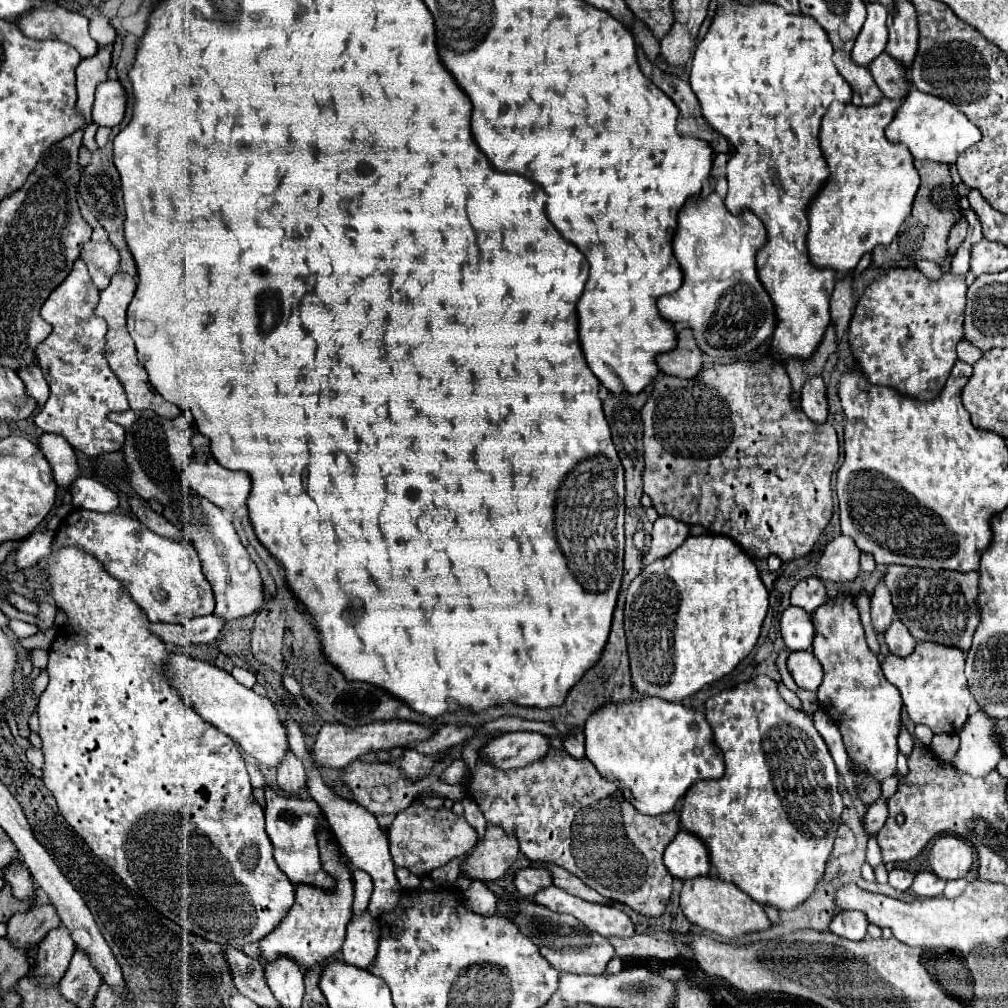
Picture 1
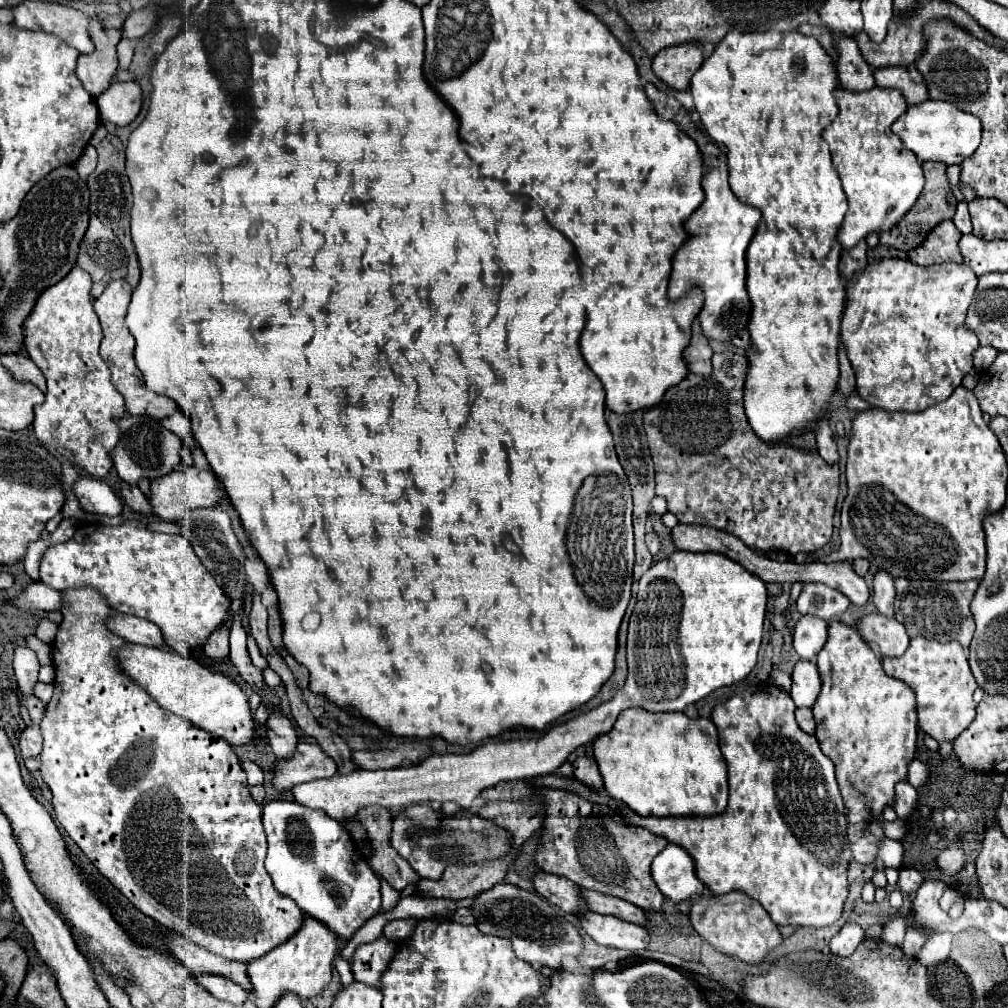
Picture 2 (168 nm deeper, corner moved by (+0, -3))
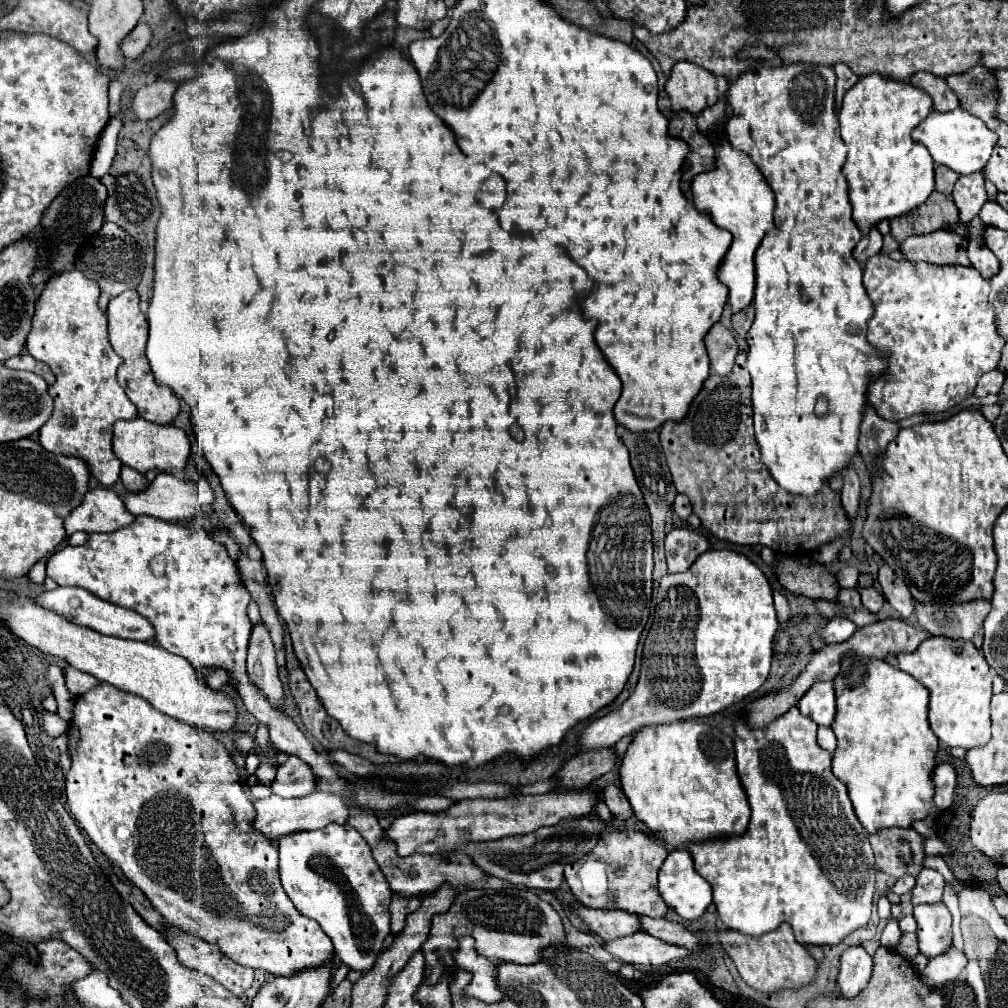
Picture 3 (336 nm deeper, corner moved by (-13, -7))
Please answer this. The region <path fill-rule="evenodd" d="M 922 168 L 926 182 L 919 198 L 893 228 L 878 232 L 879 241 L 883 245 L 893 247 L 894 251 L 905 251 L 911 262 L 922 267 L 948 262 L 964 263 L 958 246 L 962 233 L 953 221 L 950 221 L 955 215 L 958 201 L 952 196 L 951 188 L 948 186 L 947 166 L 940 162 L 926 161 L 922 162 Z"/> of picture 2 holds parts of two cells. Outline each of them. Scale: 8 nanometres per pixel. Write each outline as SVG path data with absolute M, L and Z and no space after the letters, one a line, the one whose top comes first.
M926 161L922 162L922 168L926 182L912 209L900 218L899 223L896 223L893 228L878 232L879 241L883 245L893 247L894 251L900 249L907 252L909 249L916 247L927 237L927 233L930 233L935 225L950 220L955 215L958 201L952 196L951 188L948 186L947 166L940 162Z
M942 221L927 233L927 237L906 252L908 259L916 265L926 267L941 263L964 263L958 246L962 233L953 221Z

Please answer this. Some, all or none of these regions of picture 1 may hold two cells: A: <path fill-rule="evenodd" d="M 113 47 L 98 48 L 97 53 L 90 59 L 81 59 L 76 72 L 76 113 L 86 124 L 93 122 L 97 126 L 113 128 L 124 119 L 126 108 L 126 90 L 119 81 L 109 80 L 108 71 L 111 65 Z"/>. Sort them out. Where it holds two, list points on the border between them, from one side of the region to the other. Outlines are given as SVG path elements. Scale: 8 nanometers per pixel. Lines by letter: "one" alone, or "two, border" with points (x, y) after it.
A: two, border (108, 79), (100, 83), (93, 94), (91, 106), (92, 121)

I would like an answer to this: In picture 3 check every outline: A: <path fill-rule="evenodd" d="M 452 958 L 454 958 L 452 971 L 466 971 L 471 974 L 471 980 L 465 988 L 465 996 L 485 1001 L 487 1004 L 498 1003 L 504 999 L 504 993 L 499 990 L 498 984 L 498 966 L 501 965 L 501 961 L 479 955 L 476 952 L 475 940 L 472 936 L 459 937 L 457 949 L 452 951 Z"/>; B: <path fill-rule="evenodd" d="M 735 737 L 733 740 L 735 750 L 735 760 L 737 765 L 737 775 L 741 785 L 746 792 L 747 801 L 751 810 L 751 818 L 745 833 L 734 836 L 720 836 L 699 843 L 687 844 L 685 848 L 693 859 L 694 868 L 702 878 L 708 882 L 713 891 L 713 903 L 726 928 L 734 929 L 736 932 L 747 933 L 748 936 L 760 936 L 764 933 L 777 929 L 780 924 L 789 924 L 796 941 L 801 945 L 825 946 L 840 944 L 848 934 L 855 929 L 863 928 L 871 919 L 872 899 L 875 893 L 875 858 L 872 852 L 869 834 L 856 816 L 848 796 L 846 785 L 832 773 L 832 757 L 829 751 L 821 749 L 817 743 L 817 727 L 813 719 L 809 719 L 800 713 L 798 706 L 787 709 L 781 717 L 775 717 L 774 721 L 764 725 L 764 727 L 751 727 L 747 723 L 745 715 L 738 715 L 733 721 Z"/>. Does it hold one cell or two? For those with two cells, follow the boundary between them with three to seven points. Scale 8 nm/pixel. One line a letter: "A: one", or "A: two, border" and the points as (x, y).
A: one
B: one

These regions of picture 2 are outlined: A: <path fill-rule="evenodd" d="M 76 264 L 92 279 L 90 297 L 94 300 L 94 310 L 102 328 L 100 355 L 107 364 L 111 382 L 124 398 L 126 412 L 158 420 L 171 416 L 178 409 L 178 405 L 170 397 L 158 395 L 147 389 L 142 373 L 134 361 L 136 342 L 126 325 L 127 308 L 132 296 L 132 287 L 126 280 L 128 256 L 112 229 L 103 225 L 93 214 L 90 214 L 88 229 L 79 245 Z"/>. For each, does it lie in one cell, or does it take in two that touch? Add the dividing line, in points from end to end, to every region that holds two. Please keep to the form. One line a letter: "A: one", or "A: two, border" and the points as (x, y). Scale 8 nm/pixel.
A: two, border (125, 280), (122, 278), (113, 280), (94, 300)

